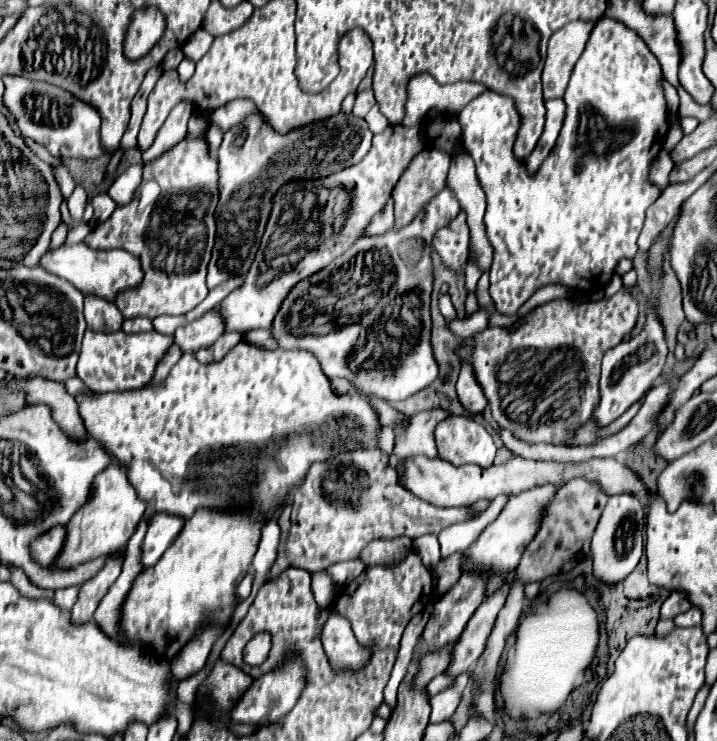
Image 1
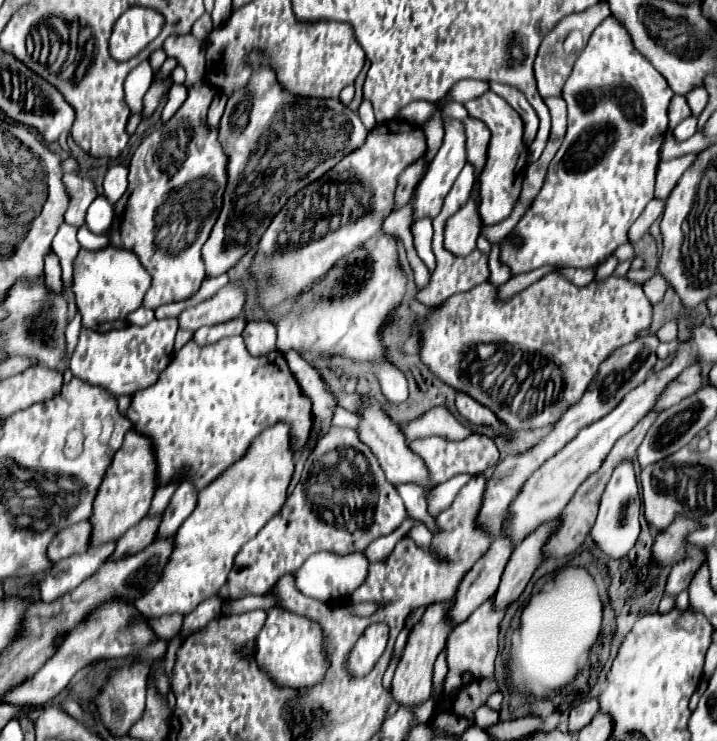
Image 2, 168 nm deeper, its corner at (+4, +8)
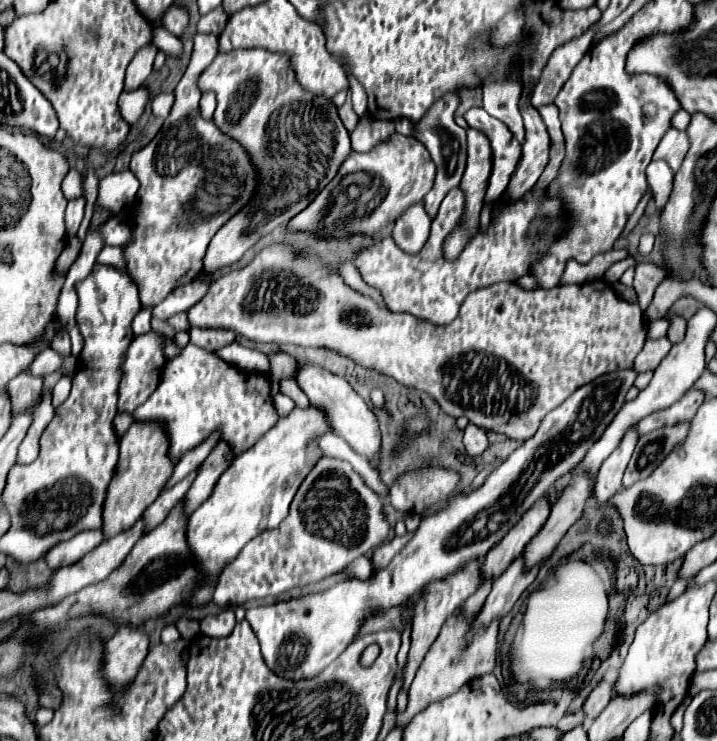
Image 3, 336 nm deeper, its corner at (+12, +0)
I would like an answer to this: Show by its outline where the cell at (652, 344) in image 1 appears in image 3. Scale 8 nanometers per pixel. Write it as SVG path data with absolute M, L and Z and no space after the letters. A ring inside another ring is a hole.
M630 367L602 375L576 389L562 405L544 417L534 437L490 473L480 489L456 497L444 509L422 519L414 539L402 553L370 579L354 579L324 593L250 607L246 619L258 635L262 657L270 671L292 681L316 677L348 647L368 613L384 611L392 605L406 605L406 601L430 581L444 579L470 561L484 557L486 551L496 545L556 481L566 477L580 459L584 459L586 451L598 441L622 407L634 379L636 369Z

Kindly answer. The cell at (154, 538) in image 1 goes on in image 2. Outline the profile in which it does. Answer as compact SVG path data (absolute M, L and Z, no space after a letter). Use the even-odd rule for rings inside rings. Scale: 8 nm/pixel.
M186 479L184 483L180 483L180 487L176 489L174 497L168 503L162 515L158 535L174 535L180 529L180 525L186 521L186 517L194 511L196 501L198 501L198 491L192 485L192 479Z

